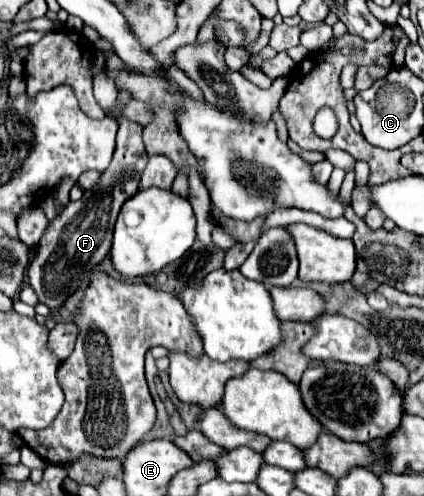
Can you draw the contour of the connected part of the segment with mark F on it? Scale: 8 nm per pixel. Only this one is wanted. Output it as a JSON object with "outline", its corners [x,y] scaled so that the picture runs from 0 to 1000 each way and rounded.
{"outline":[[[281,238],[276,298],[257,339],[238,355],[238,367],[215,383],[200,383],[191,403],[163,407],[139,427],[139,435],[116,448],[106,472],[92,484],[92,504],[68,532],[64,552],[73,581],[92,597],[92,609],[111,613],[120,625],[149,617],[149,609],[196,573],[215,544],[233,536],[233,528],[257,512],[276,431],[290,407],[328,383],[328,363],[347,331],[333,258],[333,250]]]}

